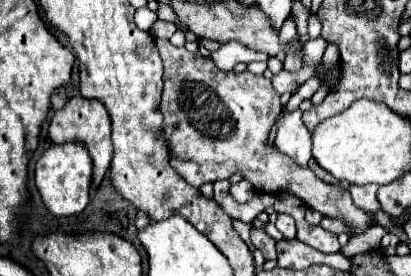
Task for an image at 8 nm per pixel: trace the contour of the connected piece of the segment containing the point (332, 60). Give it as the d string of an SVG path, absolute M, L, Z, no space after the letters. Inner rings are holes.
M329 44L327 50L325 50L325 54L323 54L322 62L325 70L331 70L339 62L339 46Z

